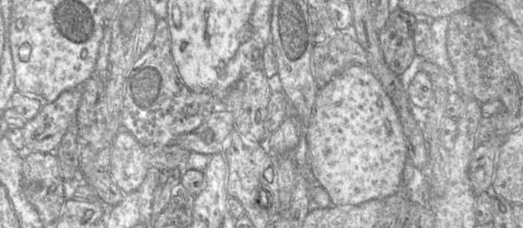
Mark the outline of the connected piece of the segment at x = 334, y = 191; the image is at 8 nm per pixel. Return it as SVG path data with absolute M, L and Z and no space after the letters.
M349 65L320 88L312 116L304 126L311 176L314 183L321 185L328 192L334 206L360 205L372 199L385 200L404 187L402 176L408 159L408 149L403 127L392 99L368 67Z

